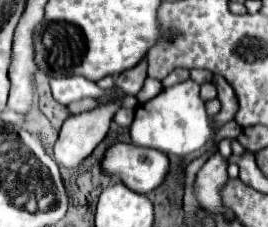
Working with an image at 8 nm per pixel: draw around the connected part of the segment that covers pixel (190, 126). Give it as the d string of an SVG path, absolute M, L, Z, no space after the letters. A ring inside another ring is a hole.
M186 80L170 88L164 88L158 96L140 104L130 126L130 136L136 146L156 148L164 154L176 156L186 156L194 150L200 150L210 138L216 138L216 142L220 142L222 138L238 138L240 132L242 128L236 122L224 124L222 128L218 128L218 132L212 130L212 118L206 114L204 102L200 98L200 86L194 80Z

